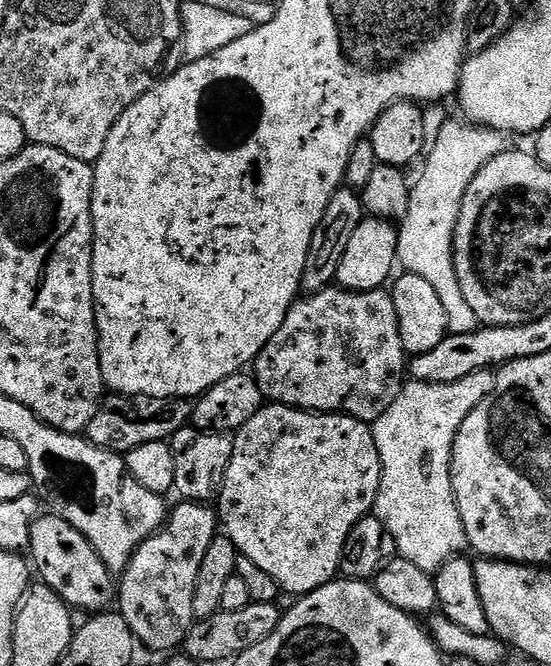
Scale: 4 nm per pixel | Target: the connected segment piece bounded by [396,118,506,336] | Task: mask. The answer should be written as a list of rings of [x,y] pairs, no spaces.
[[[457,118],[446,121],[434,140],[435,136],[423,157],[424,169],[420,177],[411,185],[410,210],[398,224],[400,237],[396,259],[404,272],[414,274],[434,286],[442,302],[442,310],[446,310],[449,333],[457,336],[475,332],[478,327],[474,309],[466,303],[462,286],[458,286],[454,266],[452,243],[458,226],[458,214],[462,210],[462,198],[466,198],[466,190],[470,190],[470,182],[478,178],[478,170],[506,151],[506,136],[503,132],[481,128],[478,124]]]

